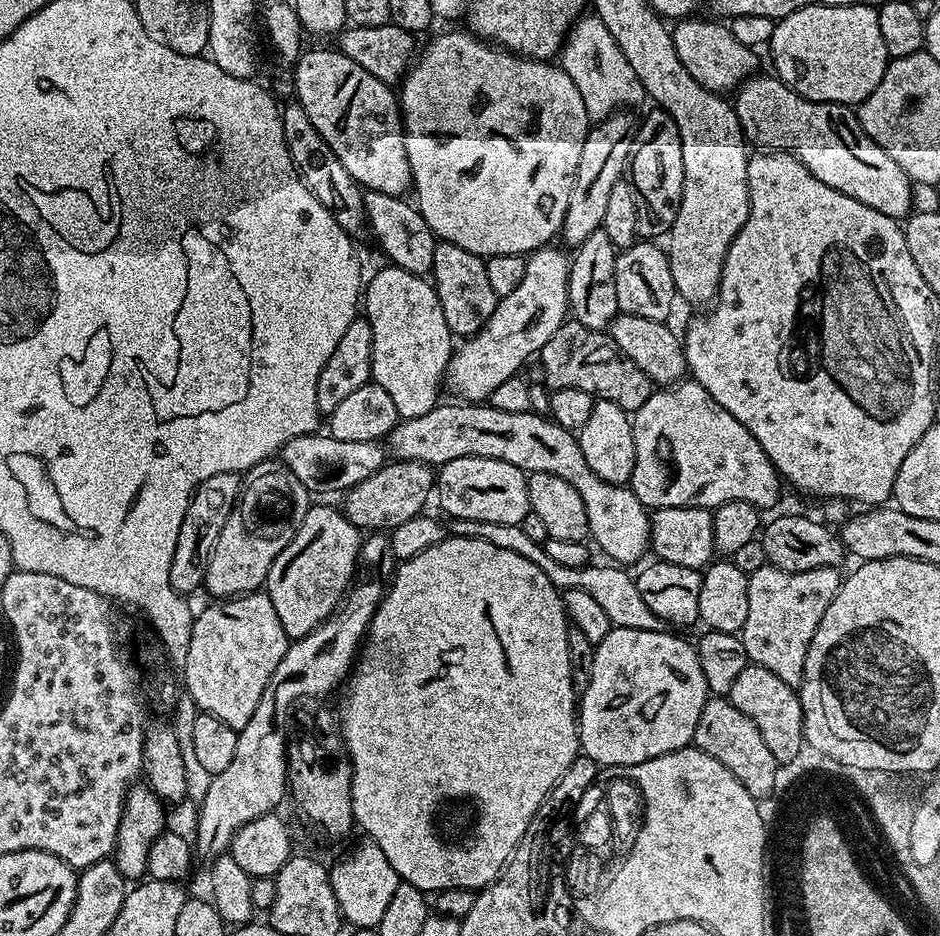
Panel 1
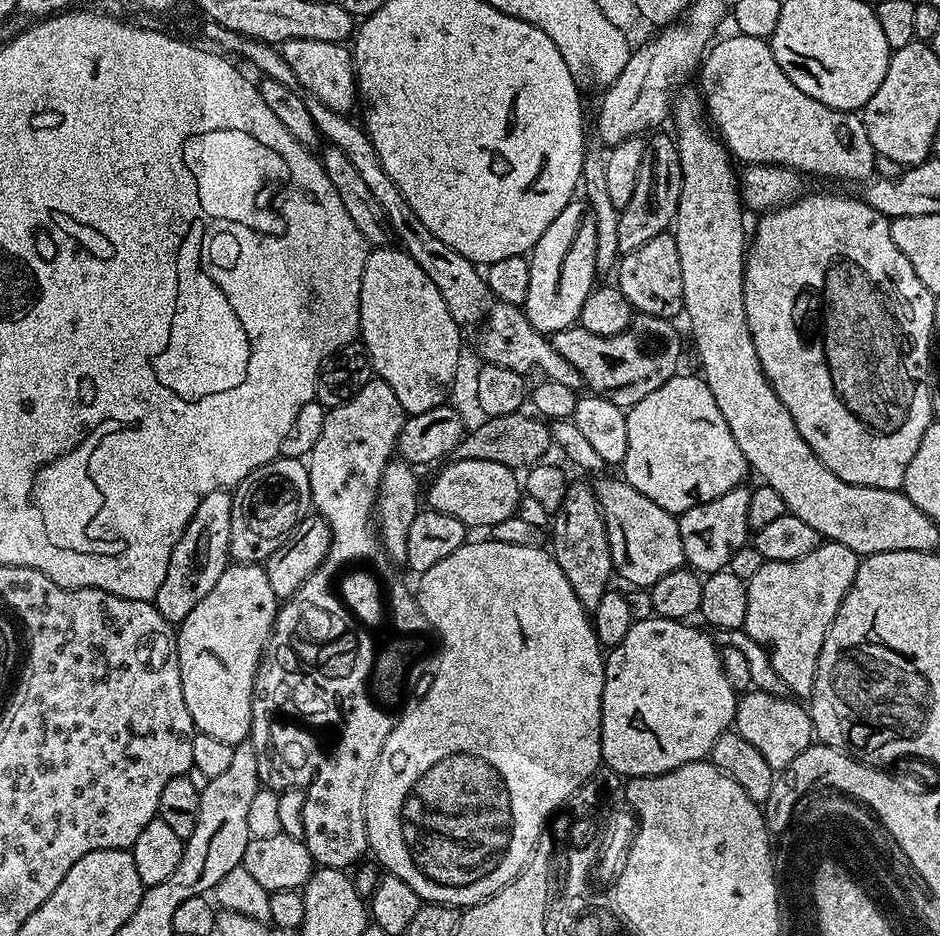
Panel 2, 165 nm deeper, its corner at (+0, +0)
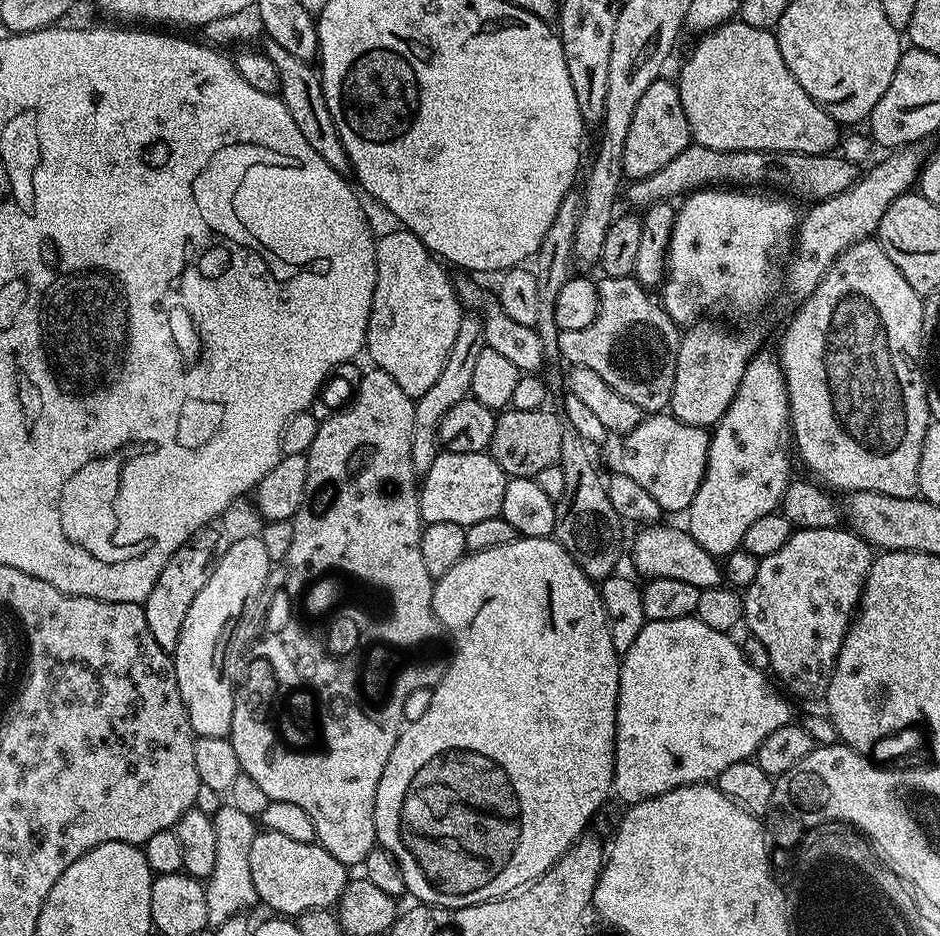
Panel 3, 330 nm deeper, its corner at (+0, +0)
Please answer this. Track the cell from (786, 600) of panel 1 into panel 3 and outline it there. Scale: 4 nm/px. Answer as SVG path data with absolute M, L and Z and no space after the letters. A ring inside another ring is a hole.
M844 526L839 528L796 528L780 550L774 550L774 554L770 554L769 556L759 557L760 565L758 566L758 570L754 574L750 586L743 589L742 592L742 599L744 601L743 623L745 625L748 624L747 631L751 633L751 635L756 636L758 642L762 642L762 646L766 646L766 654L770 654L769 669L771 675L775 677L785 689L788 687L794 695L801 696L804 700L816 700L819 696L821 699L821 697L827 693L828 683L832 677L832 671L834 670L836 659L840 653L840 647L844 641L844 633L846 631L844 612L850 611L849 613L851 613L853 609L857 607L858 601L862 595L864 579L868 576L868 568L872 565L873 559L874 552L868 543L860 536L857 536L855 532Z

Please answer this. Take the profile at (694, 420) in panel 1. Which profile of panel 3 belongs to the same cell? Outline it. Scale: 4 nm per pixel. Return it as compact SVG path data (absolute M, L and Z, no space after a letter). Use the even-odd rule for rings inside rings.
M648 414L641 419L634 431L623 437L624 449L620 452L619 471L625 472L654 502L658 502L661 513L683 513L689 506L704 476L704 463L708 460L709 433L704 428L691 428L688 424L680 424L670 414Z

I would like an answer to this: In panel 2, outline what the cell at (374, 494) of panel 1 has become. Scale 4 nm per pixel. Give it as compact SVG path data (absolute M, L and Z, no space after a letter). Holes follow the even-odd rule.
M521 410L505 416L489 416L476 429L465 431L464 437L458 442L454 453L457 460L477 460L478 462L498 462L513 470L527 470L534 464L541 463L553 447L551 430L539 415L527 416Z

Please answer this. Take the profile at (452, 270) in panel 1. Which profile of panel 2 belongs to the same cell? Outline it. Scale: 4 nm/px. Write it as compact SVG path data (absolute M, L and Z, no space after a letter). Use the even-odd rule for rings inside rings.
M493 303L479 325L480 333L476 336L476 348L480 351L481 361L494 366L506 366L506 370L514 370L521 374L541 372L539 375L546 380L562 382L562 386L579 389L582 381L578 370L554 350L551 339L545 333L534 330L526 318L523 307L518 304Z

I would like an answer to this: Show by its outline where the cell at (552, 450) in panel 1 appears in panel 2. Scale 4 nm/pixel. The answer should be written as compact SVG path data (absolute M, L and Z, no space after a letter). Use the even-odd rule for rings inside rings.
M623 478L595 482L594 491L604 515L612 567L617 577L620 575L626 583L648 590L658 578L666 578L666 574L685 567L680 521L673 513L662 510L658 502L650 502L646 494L638 494Z

